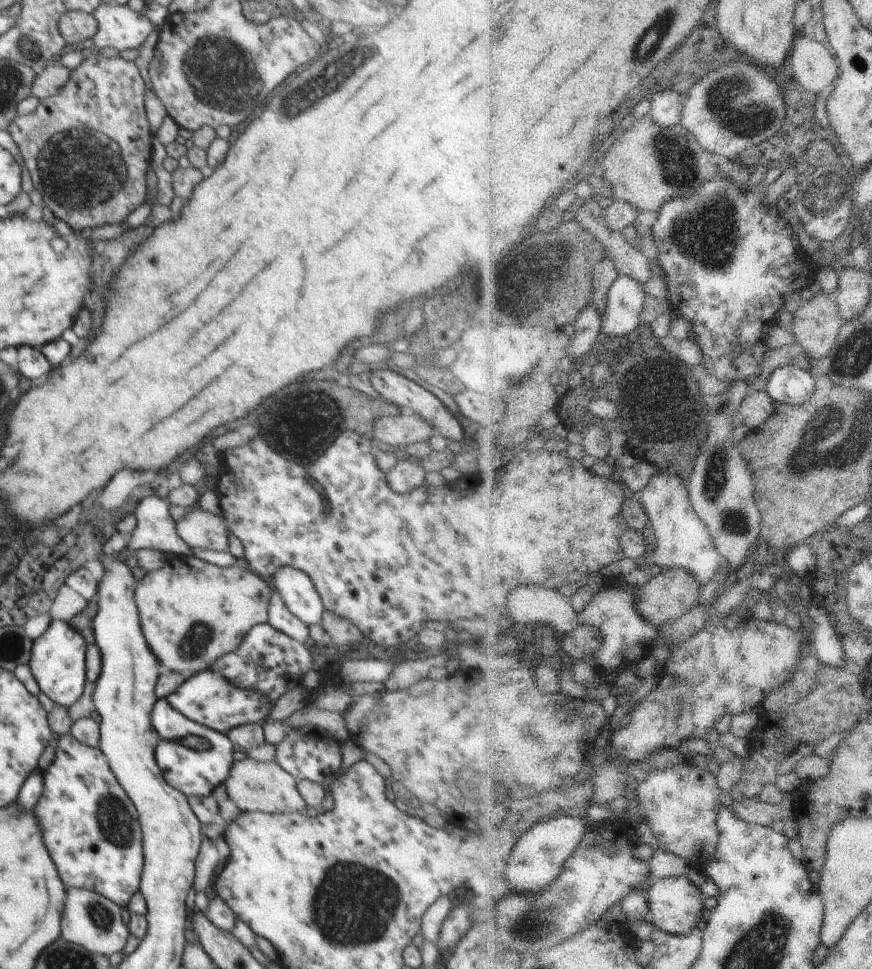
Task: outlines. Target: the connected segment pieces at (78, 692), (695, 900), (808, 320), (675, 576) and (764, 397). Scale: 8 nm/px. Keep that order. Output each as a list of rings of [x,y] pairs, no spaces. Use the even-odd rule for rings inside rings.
[[[50,620],[48,628],[33,641],[29,666],[42,693],[65,710],[82,696],[86,678],[86,651],[88,644],[68,621]]]
[[[668,877],[657,881],[650,889],[647,903],[653,912],[654,923],[670,935],[690,936],[696,928],[706,923],[713,903],[701,887],[689,877]]]
[[[819,292],[811,301],[804,302],[794,315],[795,321],[792,326],[798,342],[802,343],[802,346],[818,361],[826,358],[834,350],[847,321],[840,312],[839,302],[832,300],[828,295],[828,293]]]
[[[686,568],[664,570],[655,576],[644,588],[641,588],[640,612],[642,612],[642,616],[646,620],[650,620],[656,626],[663,628],[665,625],[686,616],[698,606],[702,585],[703,583],[696,578],[696,574],[692,574]]]
[[[768,390],[752,392],[741,408],[743,422],[751,429],[759,429],[777,411],[776,400]]]

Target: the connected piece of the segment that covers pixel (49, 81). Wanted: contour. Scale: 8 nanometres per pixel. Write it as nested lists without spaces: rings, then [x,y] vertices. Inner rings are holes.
[[[60,62],[49,63],[40,74],[35,76],[31,93],[40,101],[55,97],[70,80],[71,70]]]

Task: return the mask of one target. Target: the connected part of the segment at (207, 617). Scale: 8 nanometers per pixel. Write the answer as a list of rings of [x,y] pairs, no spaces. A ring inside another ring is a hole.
[[[200,559],[194,564],[180,560],[180,566],[176,566],[174,560],[174,564],[166,562],[166,566],[146,573],[146,576],[137,581],[135,601],[139,612],[140,630],[148,648],[160,662],[160,674],[178,672],[184,675],[188,670],[193,671],[193,674],[210,671],[214,660],[234,652],[254,626],[268,622],[268,607],[273,590],[271,581],[252,572],[243,562],[234,566],[219,567]]]

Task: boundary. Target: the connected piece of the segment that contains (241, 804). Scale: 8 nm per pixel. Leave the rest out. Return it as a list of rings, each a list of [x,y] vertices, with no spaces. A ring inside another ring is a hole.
[[[246,757],[233,761],[230,776],[225,780],[228,796],[243,813],[294,813],[304,814],[307,804],[297,789],[297,779],[286,772],[276,761],[258,761]]]

